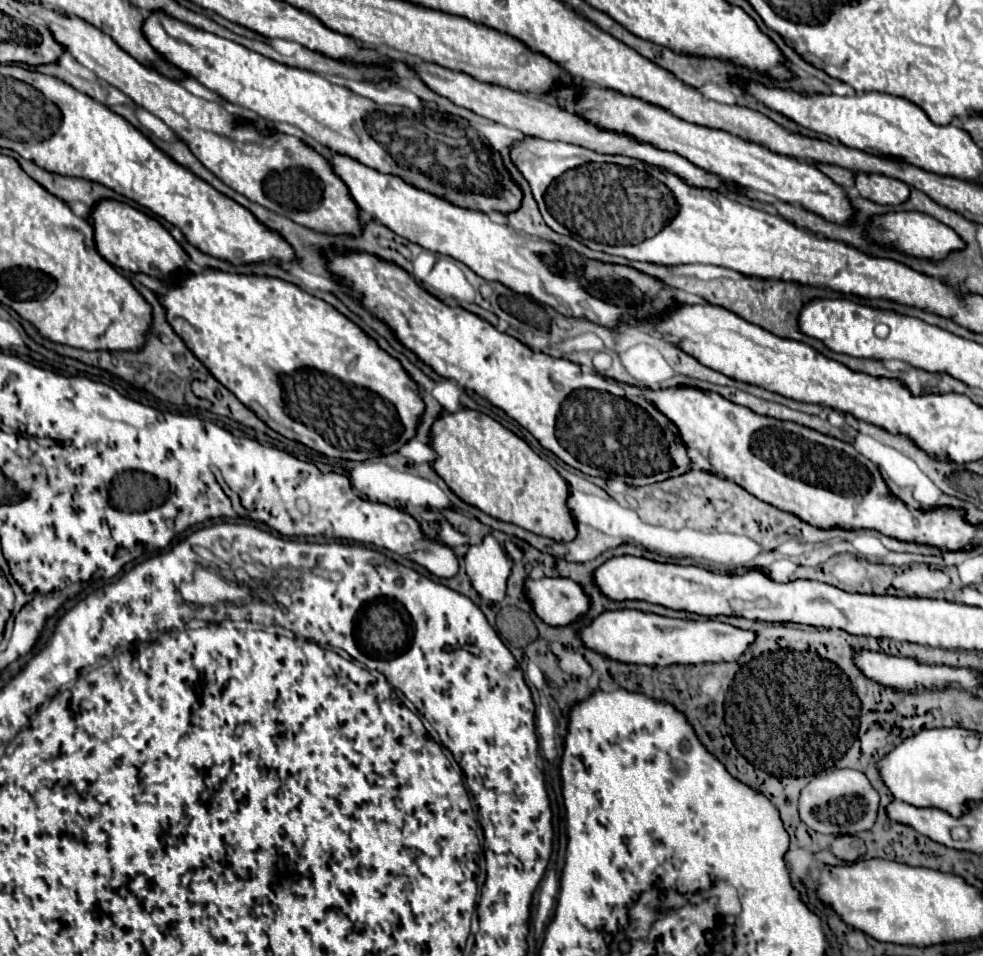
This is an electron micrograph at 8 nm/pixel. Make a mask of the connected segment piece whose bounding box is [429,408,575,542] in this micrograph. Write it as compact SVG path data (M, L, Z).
M461 408L457 412L441 412L431 426L429 446L437 454L431 466L463 502L477 506L479 510L483 510L485 514L497 520L517 524L533 534L541 534L557 542L569 542L575 538L575 522L565 504L569 496L567 482L557 474L557 470L549 462L539 458L529 448L527 442L523 442L519 436L515 436L511 430L501 426L491 416L471 408Z

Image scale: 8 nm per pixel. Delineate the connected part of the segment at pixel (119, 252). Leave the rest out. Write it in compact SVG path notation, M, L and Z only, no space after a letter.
M99 200L95 208L91 208L91 224L95 232L95 248L99 254L129 272L143 272L159 280L167 280L179 270L183 270L187 254L175 242L175 238L151 216L143 214L141 210L117 202L117 200Z

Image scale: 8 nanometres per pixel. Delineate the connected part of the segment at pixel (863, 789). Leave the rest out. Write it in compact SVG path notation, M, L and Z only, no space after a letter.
M831 770L809 782L799 798L801 820L821 834L855 834L871 830L879 812L879 792L859 770Z

